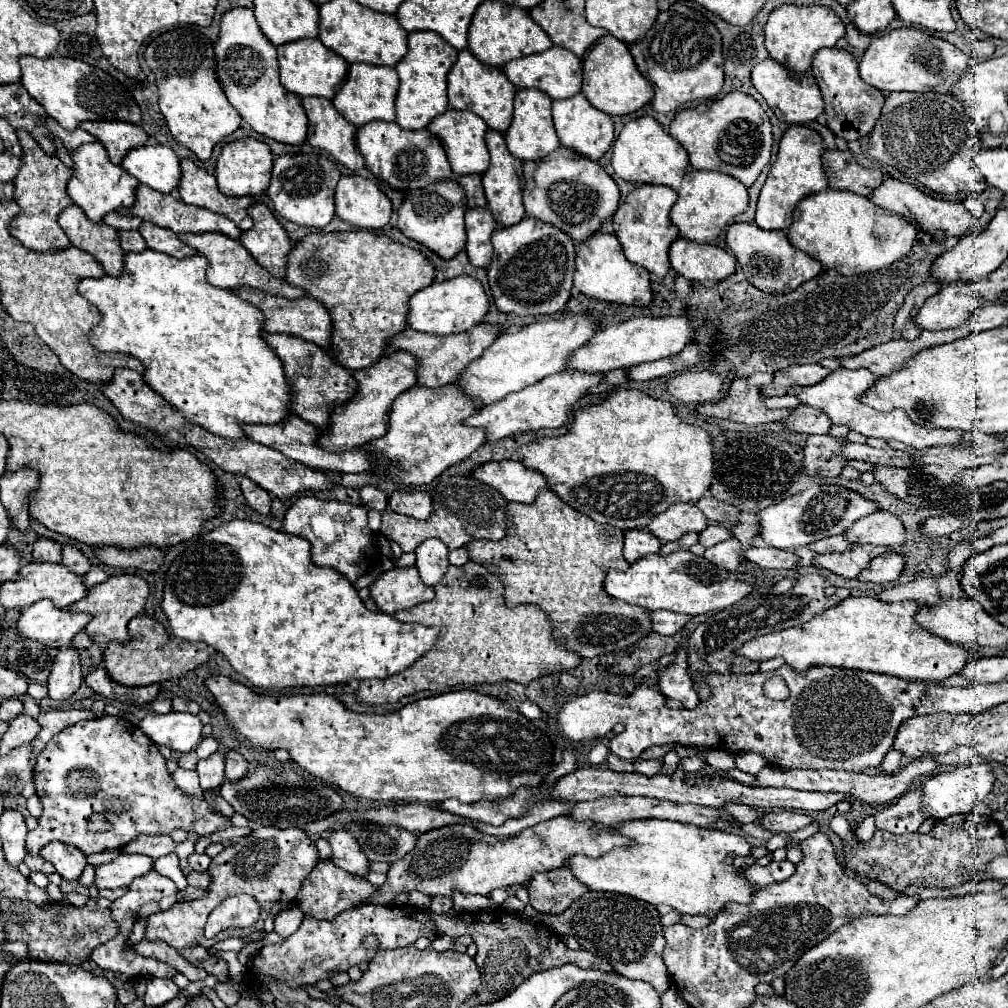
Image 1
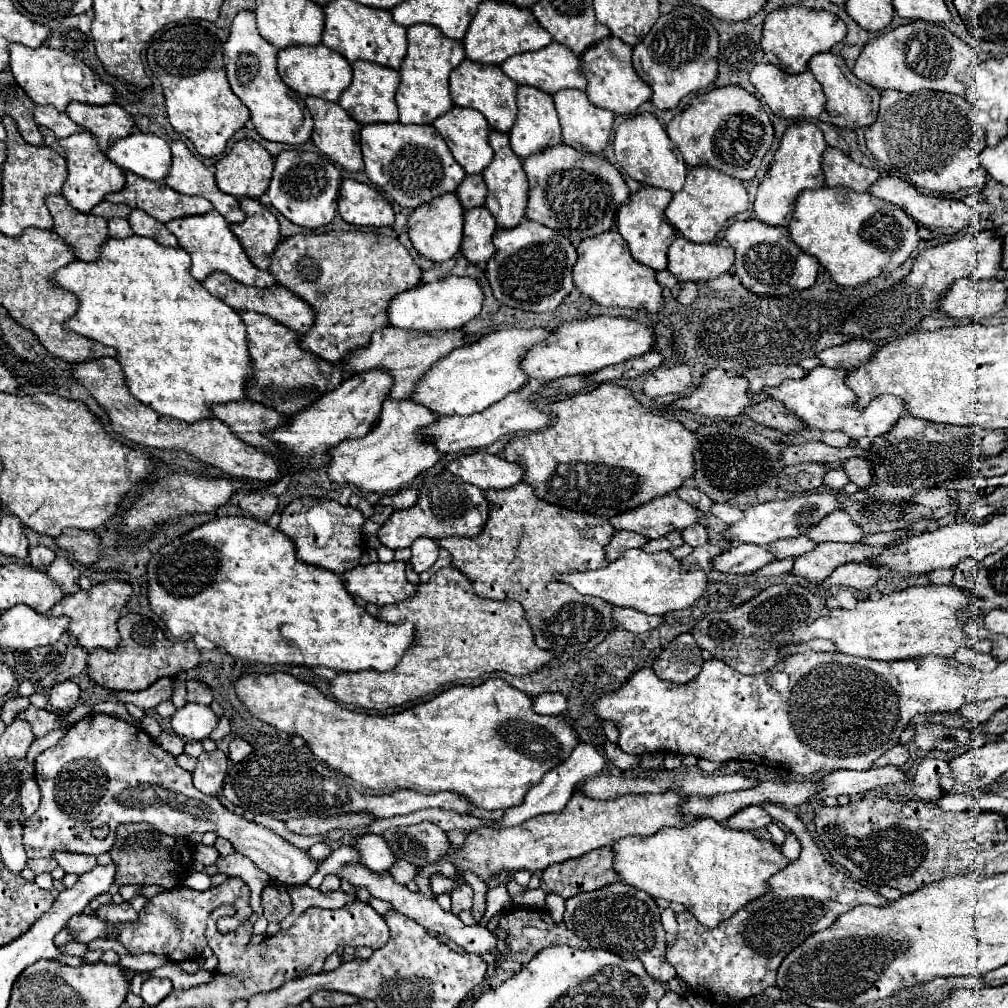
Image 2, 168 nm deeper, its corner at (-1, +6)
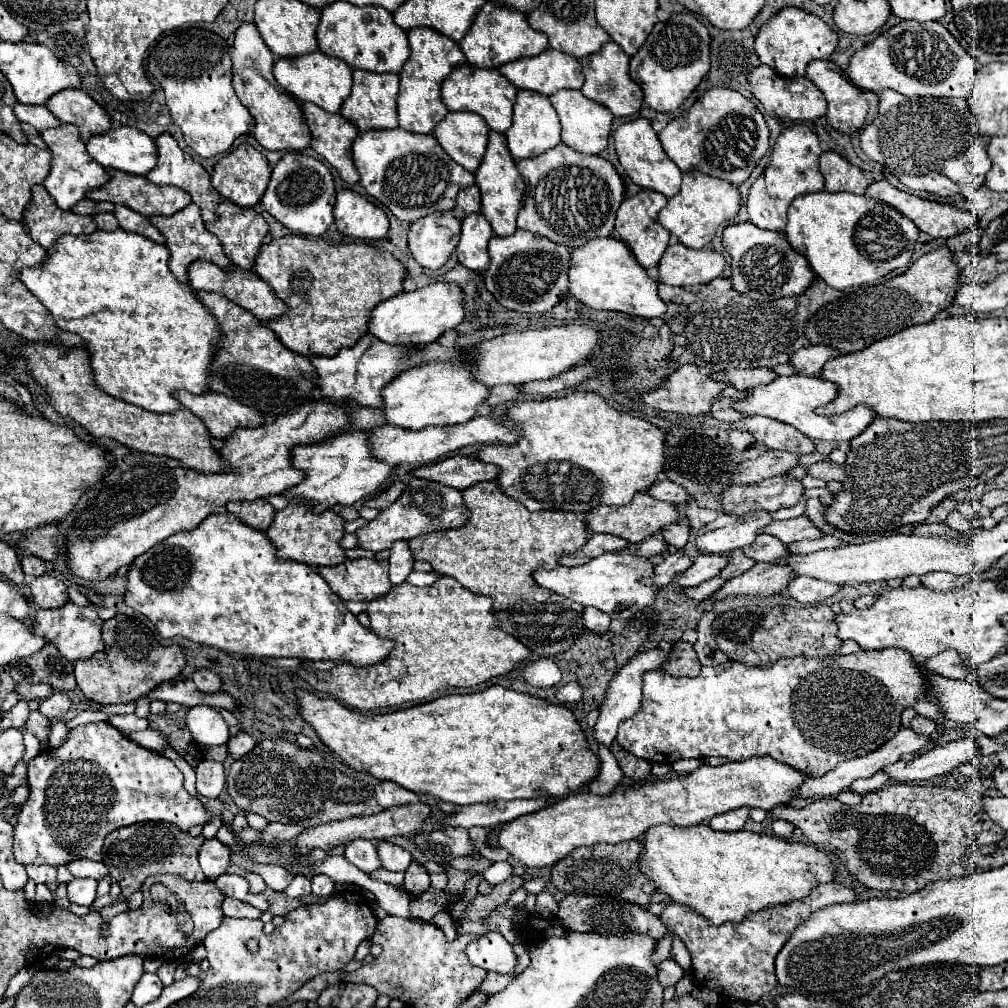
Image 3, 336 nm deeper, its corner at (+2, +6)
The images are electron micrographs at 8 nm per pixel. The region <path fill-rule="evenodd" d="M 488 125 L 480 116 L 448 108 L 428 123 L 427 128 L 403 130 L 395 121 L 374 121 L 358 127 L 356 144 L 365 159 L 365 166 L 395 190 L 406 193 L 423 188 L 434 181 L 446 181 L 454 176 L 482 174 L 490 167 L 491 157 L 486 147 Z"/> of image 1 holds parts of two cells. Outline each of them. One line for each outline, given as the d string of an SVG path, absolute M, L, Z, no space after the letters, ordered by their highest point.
M449 107L428 123L427 130L442 142L454 176L482 174L490 167L491 157L485 143L485 134L489 129L480 116Z
M395 121L369 122L358 127L356 144L365 159L365 166L376 179L384 180L390 187L403 193L423 188L430 182L454 178L442 142L427 128L403 130Z

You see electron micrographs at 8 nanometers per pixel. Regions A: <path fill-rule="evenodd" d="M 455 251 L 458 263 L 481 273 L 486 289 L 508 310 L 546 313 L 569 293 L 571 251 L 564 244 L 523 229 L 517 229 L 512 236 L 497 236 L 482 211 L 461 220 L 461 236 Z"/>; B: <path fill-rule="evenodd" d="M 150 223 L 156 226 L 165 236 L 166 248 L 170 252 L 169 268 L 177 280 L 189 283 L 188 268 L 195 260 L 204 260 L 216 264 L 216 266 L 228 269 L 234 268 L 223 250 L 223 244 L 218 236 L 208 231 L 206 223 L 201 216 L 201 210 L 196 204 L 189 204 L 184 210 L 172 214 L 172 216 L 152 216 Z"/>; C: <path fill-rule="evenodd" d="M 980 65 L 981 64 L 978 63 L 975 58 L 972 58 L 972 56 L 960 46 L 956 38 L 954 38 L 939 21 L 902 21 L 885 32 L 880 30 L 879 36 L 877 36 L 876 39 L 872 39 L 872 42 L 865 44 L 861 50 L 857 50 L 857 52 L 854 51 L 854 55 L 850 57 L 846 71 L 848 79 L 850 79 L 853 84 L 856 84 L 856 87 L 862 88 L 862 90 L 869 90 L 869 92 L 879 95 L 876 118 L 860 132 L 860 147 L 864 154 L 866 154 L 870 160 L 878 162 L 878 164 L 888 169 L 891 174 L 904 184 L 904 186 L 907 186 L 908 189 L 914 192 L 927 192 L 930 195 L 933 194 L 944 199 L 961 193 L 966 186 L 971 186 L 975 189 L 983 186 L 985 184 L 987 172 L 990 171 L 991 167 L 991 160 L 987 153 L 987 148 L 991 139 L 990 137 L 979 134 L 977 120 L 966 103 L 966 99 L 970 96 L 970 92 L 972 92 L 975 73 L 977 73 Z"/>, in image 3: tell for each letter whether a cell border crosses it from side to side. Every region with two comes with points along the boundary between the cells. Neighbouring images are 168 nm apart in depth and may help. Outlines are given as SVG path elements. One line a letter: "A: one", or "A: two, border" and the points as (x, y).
A: two, border (494, 234), (487, 241), (486, 249), (489, 261), (485, 270), (481, 273)
B: one
C: two, border (878, 94), (883, 89), (891, 88), (908, 96), (952, 96), (965, 99)

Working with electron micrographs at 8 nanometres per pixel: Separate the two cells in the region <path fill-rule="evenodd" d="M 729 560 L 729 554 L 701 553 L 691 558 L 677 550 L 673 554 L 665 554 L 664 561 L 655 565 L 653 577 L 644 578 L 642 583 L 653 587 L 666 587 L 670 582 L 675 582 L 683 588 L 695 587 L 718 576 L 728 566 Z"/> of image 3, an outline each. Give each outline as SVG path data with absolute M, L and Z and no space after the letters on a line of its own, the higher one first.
M677 550L673 554L665 554L664 561L655 565L653 577L644 578L643 584L653 585L653 587L666 587L679 576L680 573L686 572L692 566L695 557L684 554L681 550Z
M701 553L699 556L695 557L692 566L682 572L673 582L679 584L683 588L695 587L714 576L718 576L730 560L729 554L726 555L711 555L709 553Z

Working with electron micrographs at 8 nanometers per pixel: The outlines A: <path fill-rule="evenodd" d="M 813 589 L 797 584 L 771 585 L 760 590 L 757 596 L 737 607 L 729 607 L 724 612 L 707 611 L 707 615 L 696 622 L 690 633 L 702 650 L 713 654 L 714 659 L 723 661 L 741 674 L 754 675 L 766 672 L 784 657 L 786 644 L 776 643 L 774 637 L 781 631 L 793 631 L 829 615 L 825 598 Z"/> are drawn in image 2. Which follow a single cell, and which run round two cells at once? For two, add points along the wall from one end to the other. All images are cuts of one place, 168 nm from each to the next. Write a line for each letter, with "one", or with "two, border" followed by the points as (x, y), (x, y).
A: one

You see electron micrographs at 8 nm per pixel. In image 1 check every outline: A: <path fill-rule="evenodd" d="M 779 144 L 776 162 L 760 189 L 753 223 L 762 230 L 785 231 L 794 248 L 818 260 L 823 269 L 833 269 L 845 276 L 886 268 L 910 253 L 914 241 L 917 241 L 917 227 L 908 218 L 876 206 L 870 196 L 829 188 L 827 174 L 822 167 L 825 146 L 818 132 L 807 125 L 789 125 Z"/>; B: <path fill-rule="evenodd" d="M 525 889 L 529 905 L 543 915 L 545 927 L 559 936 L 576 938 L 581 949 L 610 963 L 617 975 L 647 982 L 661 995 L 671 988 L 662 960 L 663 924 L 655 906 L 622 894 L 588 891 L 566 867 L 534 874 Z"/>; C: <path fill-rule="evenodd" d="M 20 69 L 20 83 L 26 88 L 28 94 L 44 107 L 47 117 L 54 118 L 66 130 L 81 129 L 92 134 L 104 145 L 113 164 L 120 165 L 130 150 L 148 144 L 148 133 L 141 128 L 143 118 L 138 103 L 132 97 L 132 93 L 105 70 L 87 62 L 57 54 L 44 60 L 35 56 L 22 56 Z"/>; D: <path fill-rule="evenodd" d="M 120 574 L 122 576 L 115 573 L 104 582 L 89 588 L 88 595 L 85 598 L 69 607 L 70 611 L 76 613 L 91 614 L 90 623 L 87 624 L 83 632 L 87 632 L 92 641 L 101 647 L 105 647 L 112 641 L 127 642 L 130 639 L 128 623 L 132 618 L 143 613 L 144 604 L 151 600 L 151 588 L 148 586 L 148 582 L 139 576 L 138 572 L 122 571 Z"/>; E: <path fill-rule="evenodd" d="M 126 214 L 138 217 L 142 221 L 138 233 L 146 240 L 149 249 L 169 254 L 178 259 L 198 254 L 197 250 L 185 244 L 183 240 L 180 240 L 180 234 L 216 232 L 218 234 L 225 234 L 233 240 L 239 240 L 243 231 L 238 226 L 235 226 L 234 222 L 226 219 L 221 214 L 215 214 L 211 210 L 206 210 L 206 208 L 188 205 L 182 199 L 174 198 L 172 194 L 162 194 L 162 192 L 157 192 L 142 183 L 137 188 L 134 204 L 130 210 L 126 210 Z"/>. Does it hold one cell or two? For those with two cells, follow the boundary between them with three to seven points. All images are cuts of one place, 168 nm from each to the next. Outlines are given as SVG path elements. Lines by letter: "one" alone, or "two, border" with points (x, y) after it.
A: two, border (828, 188), (825, 187), (806, 195), (795, 206), (792, 212), (792, 221), (786, 231)
B: two, border (588, 891), (580, 895), (560, 913), (543, 915)
C: two, border (140, 125), (125, 121), (87, 120), (83, 121), (78, 126), (79, 128)
D: one
E: two, border (142, 221), (151, 221), (159, 226), (172, 229), (179, 234)

